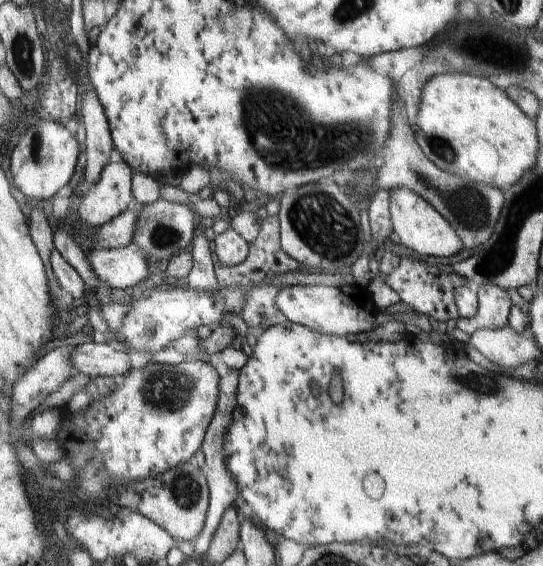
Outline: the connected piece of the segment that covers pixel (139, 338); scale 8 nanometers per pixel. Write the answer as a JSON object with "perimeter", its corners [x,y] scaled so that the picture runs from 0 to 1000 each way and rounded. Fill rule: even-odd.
{"perimeter":[[[414,507],[400,521],[379,519],[374,512],[278,512],[254,528],[238,528],[238,553],[228,560],[223,581],[212,588],[223,610],[254,622],[284,625],[306,617],[317,601],[339,594],[348,583],[365,583],[370,576],[396,578],[407,572],[418,555],[442,558],[459,511],[448,507]]]}

